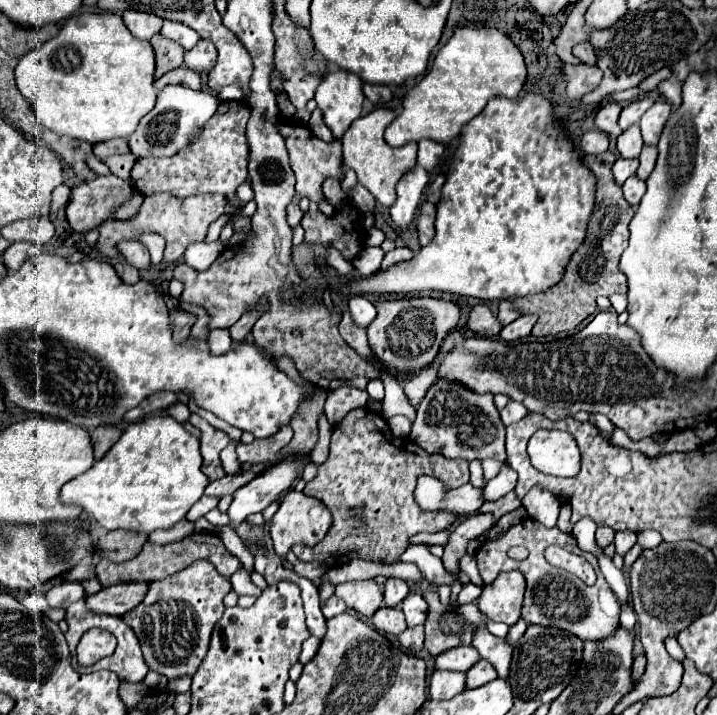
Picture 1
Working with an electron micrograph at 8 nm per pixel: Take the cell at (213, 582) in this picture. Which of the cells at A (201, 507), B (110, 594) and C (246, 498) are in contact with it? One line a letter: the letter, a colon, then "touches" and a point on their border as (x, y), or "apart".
A: apart
B: touches (139, 602)
C: apart

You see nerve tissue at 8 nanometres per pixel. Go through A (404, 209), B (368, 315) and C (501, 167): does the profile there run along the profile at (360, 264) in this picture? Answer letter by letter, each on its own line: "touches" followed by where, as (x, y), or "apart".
A: apart
B: apart
C: touches (370, 275)

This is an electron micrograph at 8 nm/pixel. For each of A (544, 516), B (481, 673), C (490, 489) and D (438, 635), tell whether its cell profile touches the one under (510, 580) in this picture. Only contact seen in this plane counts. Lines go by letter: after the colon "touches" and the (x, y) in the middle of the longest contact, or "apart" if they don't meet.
A: apart
B: apart
C: apart
D: touches (480, 611)

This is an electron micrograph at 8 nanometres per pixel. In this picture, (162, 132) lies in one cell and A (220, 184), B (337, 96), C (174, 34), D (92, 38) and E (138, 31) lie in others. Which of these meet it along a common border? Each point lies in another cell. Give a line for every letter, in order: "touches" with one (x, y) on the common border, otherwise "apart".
A: touches (187, 144)
B: apart
C: apart
D: touches (144, 115)
E: apart

